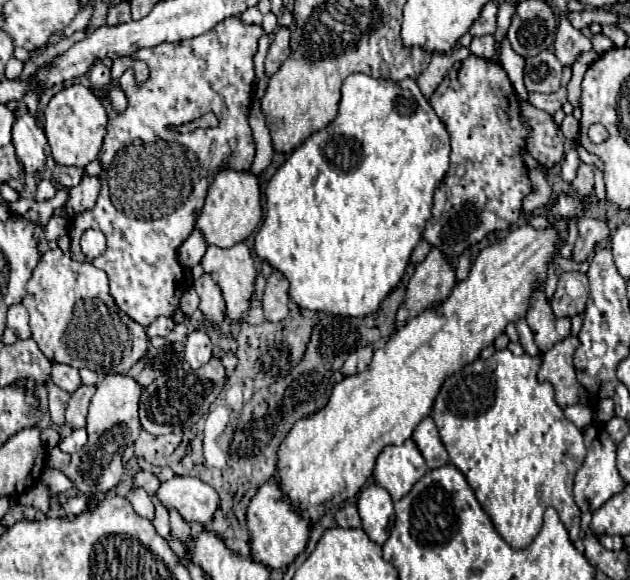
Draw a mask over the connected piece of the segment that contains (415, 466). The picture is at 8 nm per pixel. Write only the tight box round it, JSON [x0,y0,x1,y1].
[374,439,428,501]

